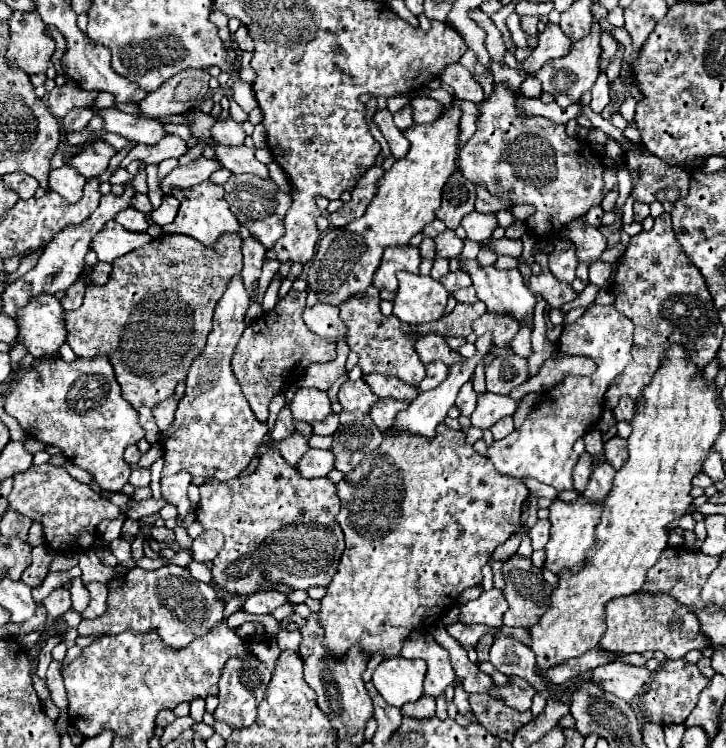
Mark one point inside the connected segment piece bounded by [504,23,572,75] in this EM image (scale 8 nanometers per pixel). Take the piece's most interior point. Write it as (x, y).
(552, 43)

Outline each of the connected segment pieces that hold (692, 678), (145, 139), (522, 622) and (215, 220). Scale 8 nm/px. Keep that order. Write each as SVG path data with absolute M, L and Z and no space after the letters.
M678 659L678 661L664 661L658 667L658 671L654 671L652 683L648 683L648 689L642 695L642 711L650 717L650 721L660 723L660 725L684 723L686 715L696 707L700 691L708 683L710 683L710 679L704 677L696 665L688 665L682 659Z
M114 107L104 109L102 117L106 119L106 131L118 133L130 141L144 143L144 145L156 145L162 137L166 137L166 129L162 121L152 119L138 119L134 115L122 113Z
M512 555L508 559L508 563L504 565L504 579L506 579L504 597L510 605L508 611L504 613L504 625L526 627L526 629L532 627L532 623L536 623L536 619L540 619L540 615L544 615L544 611L548 611L548 603L552 599L552 587L544 581L542 569L534 567L528 557Z
M204 181L196 187L190 189L174 189L172 195L176 195L176 199L180 201L180 209L176 219L170 225L164 225L162 231L164 233L182 233L182 235L190 235L194 239L198 239L204 247L214 247L218 237L224 233L238 233L240 223L238 219L232 215L226 199L224 199L224 187L222 185L214 185L210 181Z

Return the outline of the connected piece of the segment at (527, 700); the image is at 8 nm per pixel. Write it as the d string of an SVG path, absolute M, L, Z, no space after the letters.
M510 677L510 679L512 679L512 683L506 685L506 687L494 685L490 689L490 695L504 699L504 703L508 703L510 707L516 707L518 711L530 709L532 697L534 697L536 689L528 681L524 681L524 679L518 679L518 677Z

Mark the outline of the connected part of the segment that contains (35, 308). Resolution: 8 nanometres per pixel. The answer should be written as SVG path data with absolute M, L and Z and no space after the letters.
M38 295L18 311L20 341L34 357L56 357L66 343L64 309L54 295Z

